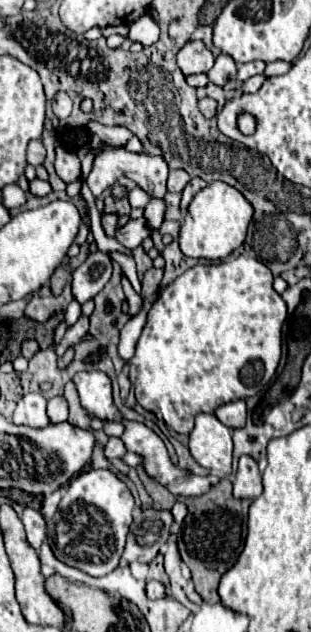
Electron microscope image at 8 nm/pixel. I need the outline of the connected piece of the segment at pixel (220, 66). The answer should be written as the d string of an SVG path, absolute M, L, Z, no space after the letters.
M219 54L215 60L215 66L207 72L209 82L213 82L217 86L223 86L227 80L235 80L235 74L237 74L237 64L227 54Z

